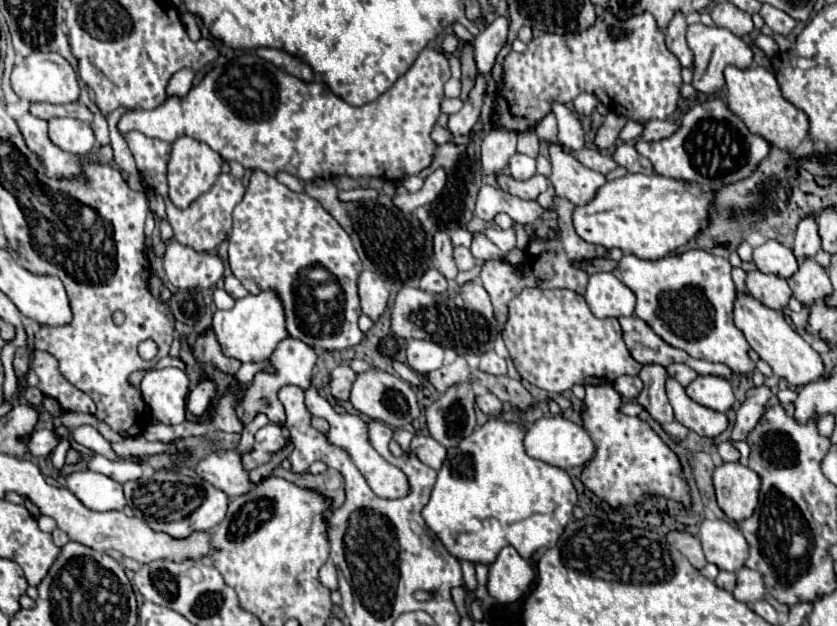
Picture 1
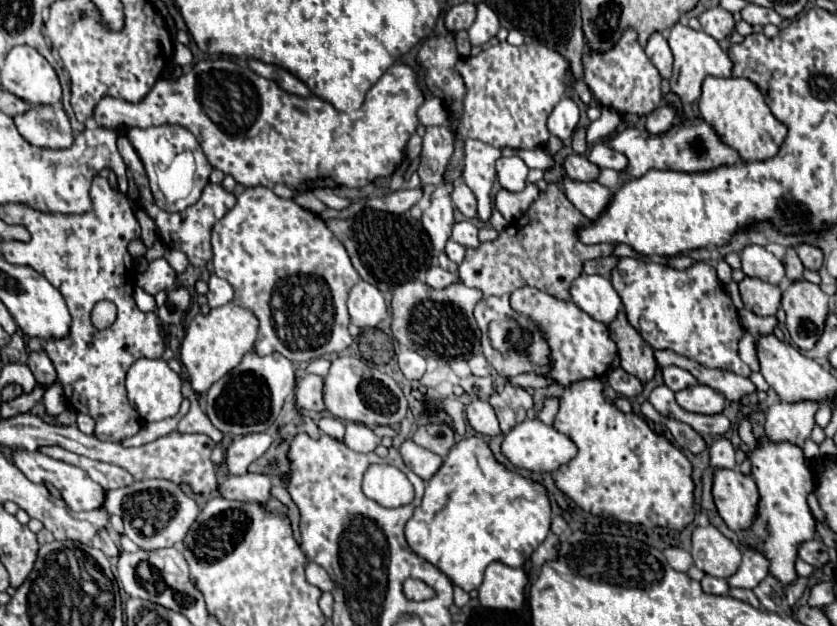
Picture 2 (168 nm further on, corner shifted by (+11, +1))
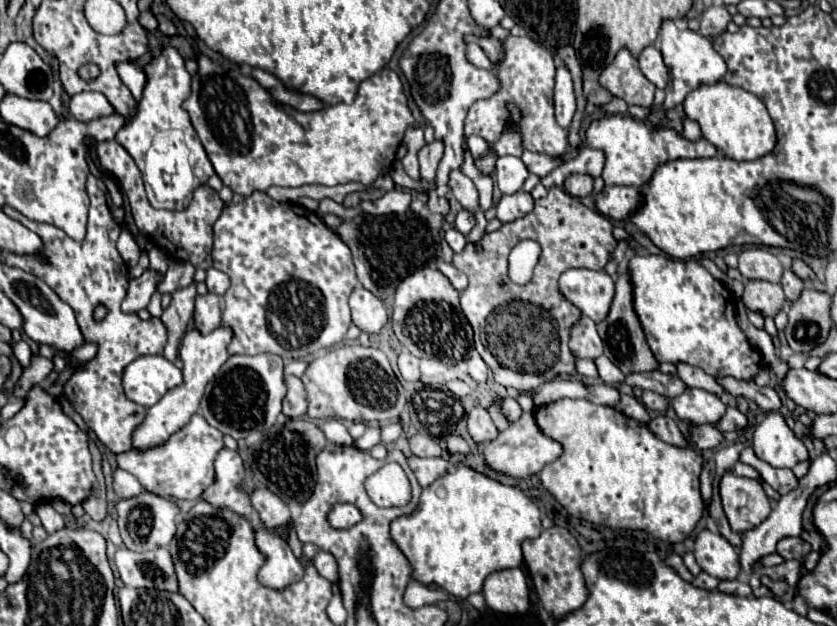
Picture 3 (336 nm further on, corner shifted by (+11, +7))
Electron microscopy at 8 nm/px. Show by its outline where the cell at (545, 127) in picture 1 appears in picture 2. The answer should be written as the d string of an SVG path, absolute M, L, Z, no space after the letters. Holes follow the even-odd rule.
M572 154L564 160L564 170L566 170L566 176L576 182L592 182L600 174L598 166L594 166L592 162L588 162L588 158L578 154Z

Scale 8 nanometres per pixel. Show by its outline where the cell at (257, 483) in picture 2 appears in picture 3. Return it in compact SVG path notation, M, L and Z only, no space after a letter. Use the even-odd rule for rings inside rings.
M256 486L254 490L250 490L250 502L256 508L256 512L260 514L260 520L268 528L274 528L274 526L286 528L286 524L290 520L290 510L274 492L270 492L264 486Z

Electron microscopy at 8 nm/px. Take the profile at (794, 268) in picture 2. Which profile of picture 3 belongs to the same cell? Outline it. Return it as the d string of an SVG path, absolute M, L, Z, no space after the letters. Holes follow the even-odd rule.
M784 270L784 274L782 274L782 288L784 288L784 294L786 294L786 298L790 300L790 302L794 302L798 296L800 296L800 292L802 292L802 288L804 288L804 280L802 278L798 278L792 270Z

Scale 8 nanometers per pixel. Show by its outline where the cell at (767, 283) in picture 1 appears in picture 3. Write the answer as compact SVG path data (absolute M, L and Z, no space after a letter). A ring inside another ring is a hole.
M748 280L742 302L748 310L760 312L762 316L776 316L786 306L786 296L782 284L766 280Z

